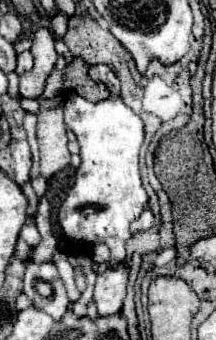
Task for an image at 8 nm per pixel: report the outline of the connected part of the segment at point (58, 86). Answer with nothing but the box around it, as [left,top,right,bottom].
[42,56,66,98]

